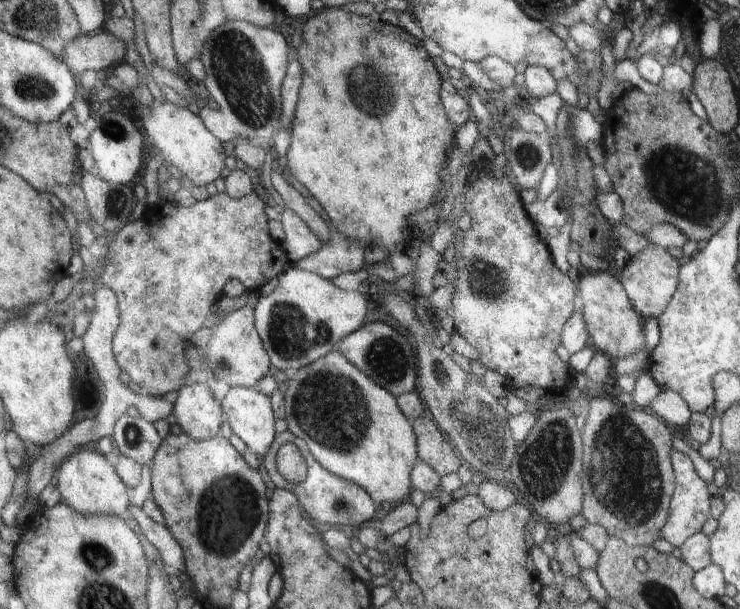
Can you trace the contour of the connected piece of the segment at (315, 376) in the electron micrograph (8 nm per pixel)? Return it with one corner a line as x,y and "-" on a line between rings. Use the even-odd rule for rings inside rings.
337,348
331,349
325,357
303,366
290,374
291,379
283,394
287,430
301,438
309,446
313,457
330,472
340,478
356,483
364,488
379,504
402,503
410,494
410,477
416,465
416,439
412,426
400,412
394,396
384,388
376,386
372,379
354,368

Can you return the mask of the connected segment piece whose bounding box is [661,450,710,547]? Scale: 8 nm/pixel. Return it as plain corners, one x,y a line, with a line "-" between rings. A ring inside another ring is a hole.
674,451
672,456
673,471
676,475
676,488
673,492
673,498
669,504
669,518
665,522
664,528
661,530
661,538
667,540
674,547
681,547
689,540
693,534
700,532
702,526
710,518
708,512
708,490
706,484
700,480
700,476
694,472
692,474
692,462
688,455
680,451

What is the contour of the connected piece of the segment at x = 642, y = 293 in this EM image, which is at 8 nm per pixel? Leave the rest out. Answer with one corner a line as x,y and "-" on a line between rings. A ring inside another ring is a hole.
650,245
644,251
630,256
626,265
620,269
620,276
617,278
628,291
634,310
637,310
646,318
658,318
665,312
672,295
676,292
678,260
665,248
658,245

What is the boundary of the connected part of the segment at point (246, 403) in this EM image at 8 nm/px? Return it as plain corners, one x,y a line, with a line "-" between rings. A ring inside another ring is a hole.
226,387
222,389
222,395
222,406
233,434
241,438
248,449
261,459
271,447
270,444
273,444
274,436
277,436
274,434
274,412
270,406
270,397
260,390
246,387

